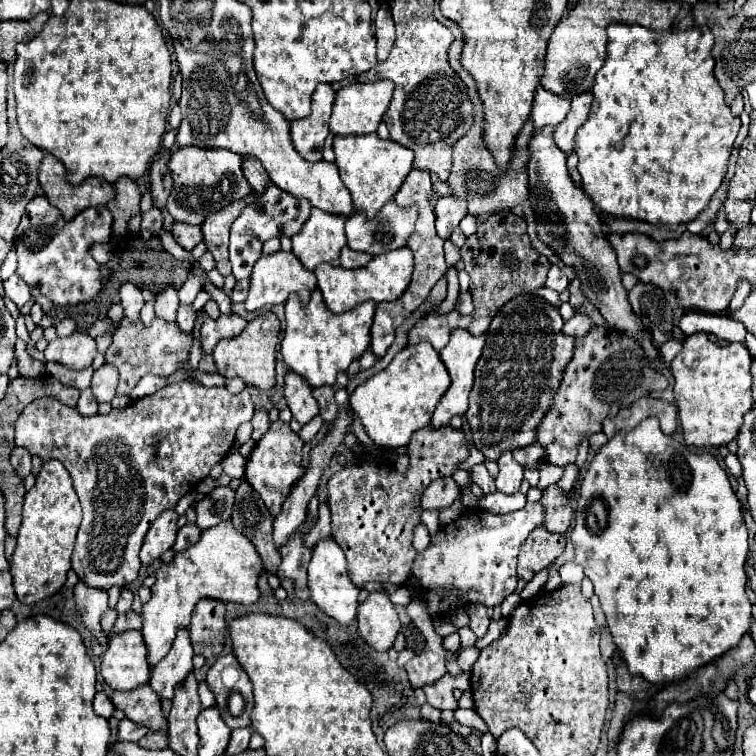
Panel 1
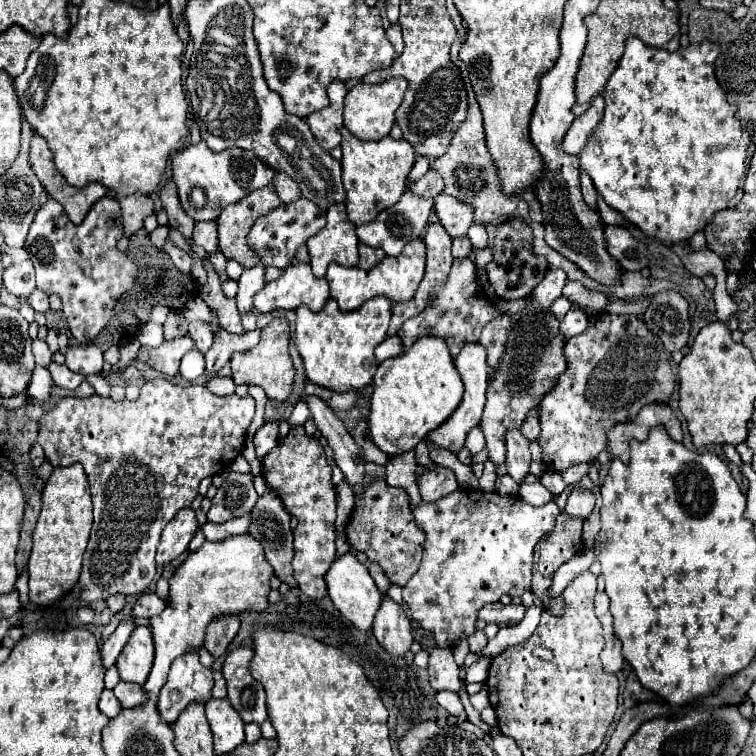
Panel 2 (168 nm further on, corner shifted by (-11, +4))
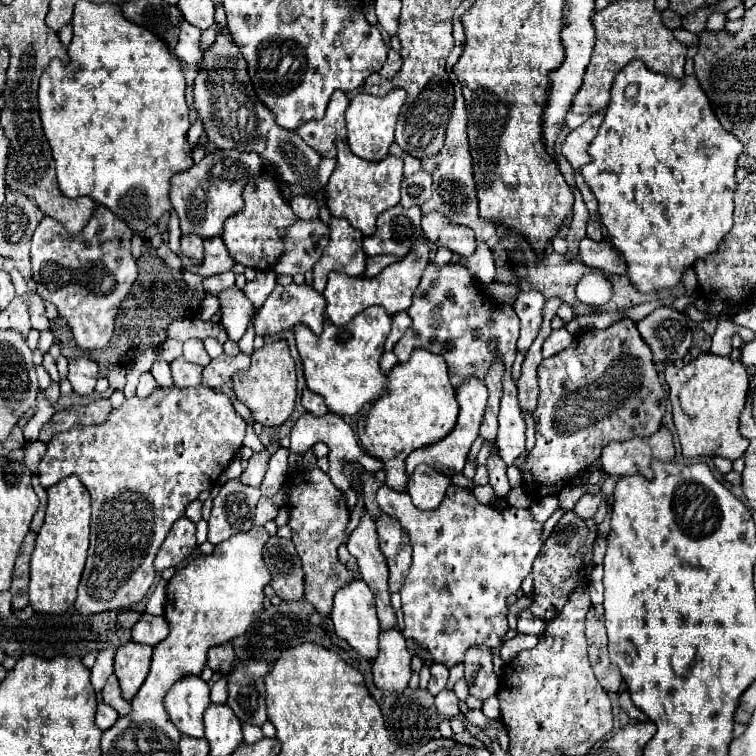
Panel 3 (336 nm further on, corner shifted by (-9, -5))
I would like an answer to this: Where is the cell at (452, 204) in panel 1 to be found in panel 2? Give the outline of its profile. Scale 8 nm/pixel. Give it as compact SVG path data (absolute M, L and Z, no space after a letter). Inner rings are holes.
M446 193L434 197L434 213L438 215L440 225L444 225L450 237L466 237L468 227L472 225L474 219L472 207Z

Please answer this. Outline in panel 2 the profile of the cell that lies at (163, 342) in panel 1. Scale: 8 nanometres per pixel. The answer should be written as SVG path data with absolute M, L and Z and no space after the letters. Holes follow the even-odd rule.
M178 337L174 341L164 341L158 349L150 349L150 365L170 377L178 375L180 359L194 347L190 337Z

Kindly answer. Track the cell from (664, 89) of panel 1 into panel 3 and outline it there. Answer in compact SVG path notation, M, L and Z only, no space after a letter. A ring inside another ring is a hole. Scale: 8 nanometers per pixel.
M632 60L618 72L606 118L588 150L592 162L582 166L580 174L598 200L600 220L610 234L612 246L622 252L628 264L630 282L640 292L676 286L684 268L718 248L718 242L732 228L734 172L740 152L742 142L724 130L694 76L672 78L652 72L642 60ZM628 84L638 86L634 98L624 96Z

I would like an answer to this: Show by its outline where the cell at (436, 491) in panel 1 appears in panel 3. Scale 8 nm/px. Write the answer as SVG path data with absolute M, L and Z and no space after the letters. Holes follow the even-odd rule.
M422 464L414 470L414 474L408 480L408 494L412 496L416 508L430 512L442 504L450 484L452 482L448 476Z

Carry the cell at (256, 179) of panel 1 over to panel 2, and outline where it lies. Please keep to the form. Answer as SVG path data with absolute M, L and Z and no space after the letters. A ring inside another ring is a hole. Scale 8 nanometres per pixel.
M278 171L276 179L272 183L274 183L274 187L276 187L276 191L284 203L294 203L302 197L298 183L294 183L284 171Z

